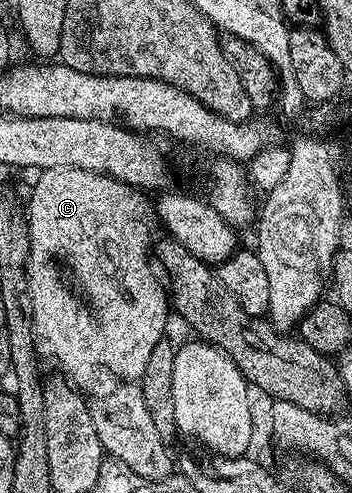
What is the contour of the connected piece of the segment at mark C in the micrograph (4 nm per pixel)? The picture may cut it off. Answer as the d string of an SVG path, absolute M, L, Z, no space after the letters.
M57 167L56 169L48 169L47 171L42 171L39 174L39 179L35 181L34 188L30 191L30 204L27 202L24 207L24 212L26 215L26 232L30 238L30 258L26 261L26 280L30 286L30 296L32 297L32 317L34 318L34 350L35 354L43 361L48 361L52 365L60 367L59 371L73 386L77 387L78 390L89 393L89 391L94 390L100 379L116 379L115 382L118 383L132 383L141 380L142 374L144 373L144 364L148 361L148 353L152 353L152 349L156 349L156 345L164 337L164 332L162 331L166 327L166 307L168 311L168 291L165 286L162 287L158 284L158 279L154 276L155 268L152 266L150 268L150 263L146 260L146 250L151 250L152 239L150 243L150 227L146 223L154 223L156 219L155 212L153 210L146 211L146 199L147 196L143 194L141 190L135 189L127 185L127 183L122 183L118 179L113 179L110 175L101 175L95 171L89 171L88 169L72 169L71 167Z

